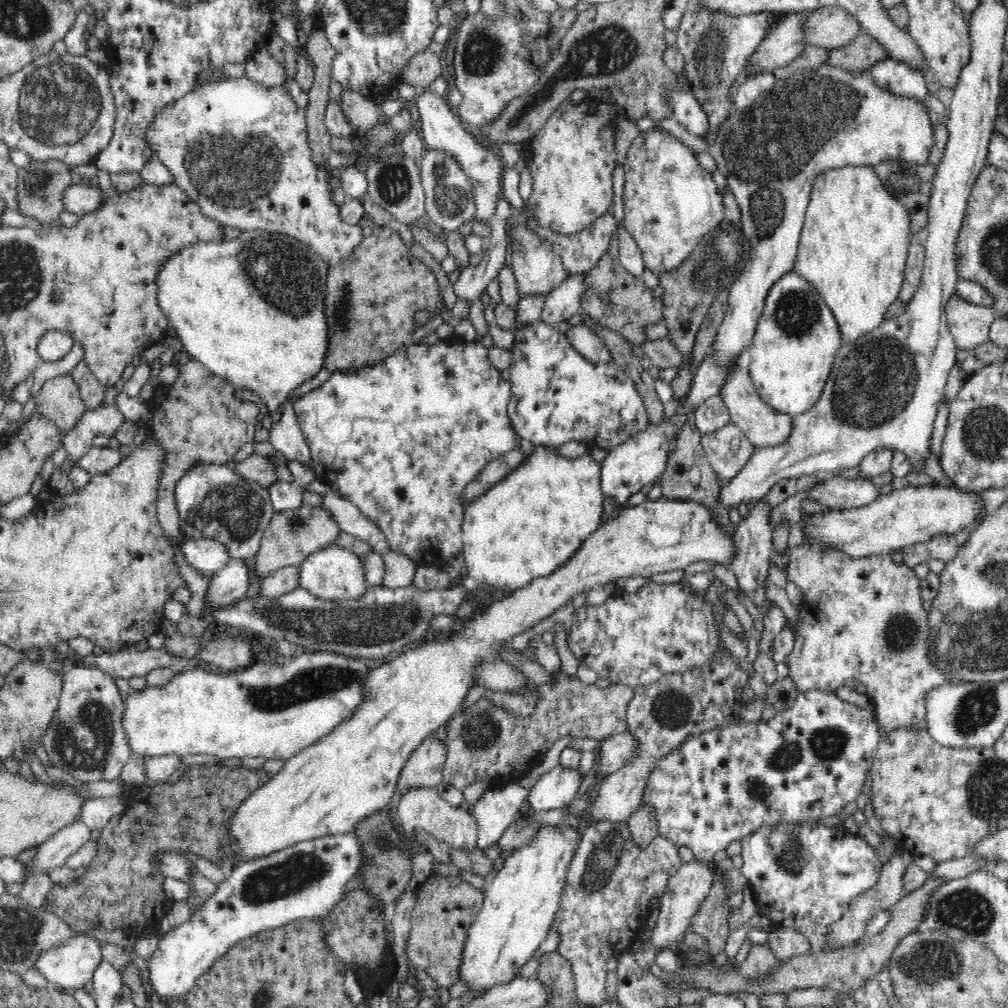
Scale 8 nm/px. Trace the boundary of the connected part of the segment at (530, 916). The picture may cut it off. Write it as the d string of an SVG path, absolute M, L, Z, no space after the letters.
M540 826L540 828L537 828L533 832L533 835L525 842L525 844L518 845L516 850L514 850L510 856L505 858L504 868L498 871L498 873L495 874L495 877L490 877L488 879L489 882L485 888L485 892L483 893L482 908L479 912L478 918L472 923L471 930L468 934L467 944L463 952L462 964L460 964L459 968L459 978L464 980L466 983L468 992L475 990L476 992L485 993L490 990L492 986L504 984L505 981L510 981L513 977L518 977L518 970L520 970L520 967L524 966L528 960L532 959L535 951L538 950L540 945L544 943L547 935L549 934L550 924L552 924L553 918L556 917L556 914L560 909L560 896L562 896L564 892L566 876L568 876L568 868L571 867L572 863L572 854L574 854L578 848L576 838L578 838L578 832L576 832L576 830L572 830L571 826L564 826L564 828L552 828L552 826L548 826L548 828L541 828Z

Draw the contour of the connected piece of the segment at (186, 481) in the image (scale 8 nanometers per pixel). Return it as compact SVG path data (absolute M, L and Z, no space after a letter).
M208 464L186 470L175 489L181 534L191 539L214 539L228 546L231 558L252 560L274 514L267 488L240 477L225 464Z

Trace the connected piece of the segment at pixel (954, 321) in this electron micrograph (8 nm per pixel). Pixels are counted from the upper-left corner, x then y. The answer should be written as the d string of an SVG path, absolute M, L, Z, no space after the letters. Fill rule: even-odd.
M953 294L946 304L945 313L958 349L971 351L989 340L989 330L996 319L991 308L970 304Z

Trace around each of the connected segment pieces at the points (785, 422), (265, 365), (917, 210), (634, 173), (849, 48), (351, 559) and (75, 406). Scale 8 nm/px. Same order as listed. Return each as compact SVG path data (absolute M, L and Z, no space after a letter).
M739 359L727 380L727 384L720 391L724 405L728 407L732 423L741 429L752 446L755 448L780 447L786 440L791 438L793 418L782 412L773 411L773 408L764 403L757 395L749 375L746 359Z
M264 230L241 231L239 237L231 241L200 241L172 255L155 277L157 306L160 307L164 318L175 328L184 350L199 360L210 372L231 381L240 389L255 391L256 395L268 407L270 406L270 410L274 410L286 402L292 390L296 390L322 370L325 354L324 290L329 267L316 251L293 236Z
M890 159L877 164L874 169L888 193L908 209L912 234L926 226L936 166Z
M658 127L641 131L632 140L628 156L619 169L625 171L623 225L640 247L644 264L655 275L676 268L692 254L703 236L726 223L722 190L715 183L712 173L704 169L694 158L694 152L671 133Z
M859 30L856 38L848 45L829 50L829 58L824 62L844 69L870 70L871 66L888 59L888 53L880 42Z
M330 543L304 559L299 566L299 586L317 599L342 601L360 599L368 591L366 565L350 549Z
M70 373L47 380L33 401L32 410L50 418L64 434L71 432L86 412Z

